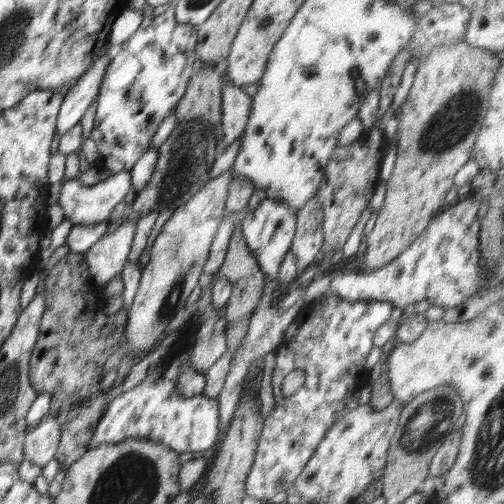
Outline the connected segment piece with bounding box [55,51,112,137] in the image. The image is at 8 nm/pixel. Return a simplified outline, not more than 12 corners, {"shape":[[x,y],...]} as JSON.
{"shape":[[104,52],[68,89],[55,136],[80,123],[96,100],[112,58]]}

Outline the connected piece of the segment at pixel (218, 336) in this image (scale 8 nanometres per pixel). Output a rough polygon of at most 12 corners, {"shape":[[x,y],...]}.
{"shape":[[214,275],[198,278],[198,329],[189,361],[205,373],[227,351],[227,320],[211,303]]}

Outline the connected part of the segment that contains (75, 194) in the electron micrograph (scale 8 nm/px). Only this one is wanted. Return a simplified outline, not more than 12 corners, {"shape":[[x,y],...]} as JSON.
{"shape":[[114,174],[93,186],[62,180],[57,203],[66,223],[110,220],[128,194],[131,175]]}

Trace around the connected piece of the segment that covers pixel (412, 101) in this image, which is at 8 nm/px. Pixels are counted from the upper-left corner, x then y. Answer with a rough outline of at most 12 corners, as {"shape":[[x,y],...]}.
{"shape":[[501,56],[417,66],[361,263],[414,243],[471,158]]}

